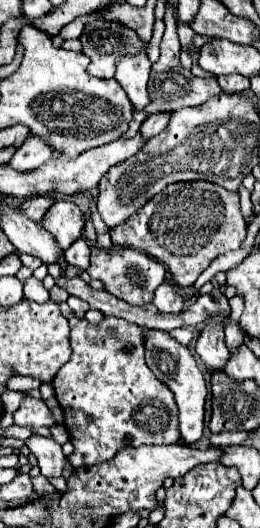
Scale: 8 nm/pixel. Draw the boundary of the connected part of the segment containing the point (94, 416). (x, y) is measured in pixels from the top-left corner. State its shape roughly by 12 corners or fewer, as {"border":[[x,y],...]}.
{"border":[[66,302],[72,356],[52,388],[68,462],[176,444],[174,394],[146,330]]}

